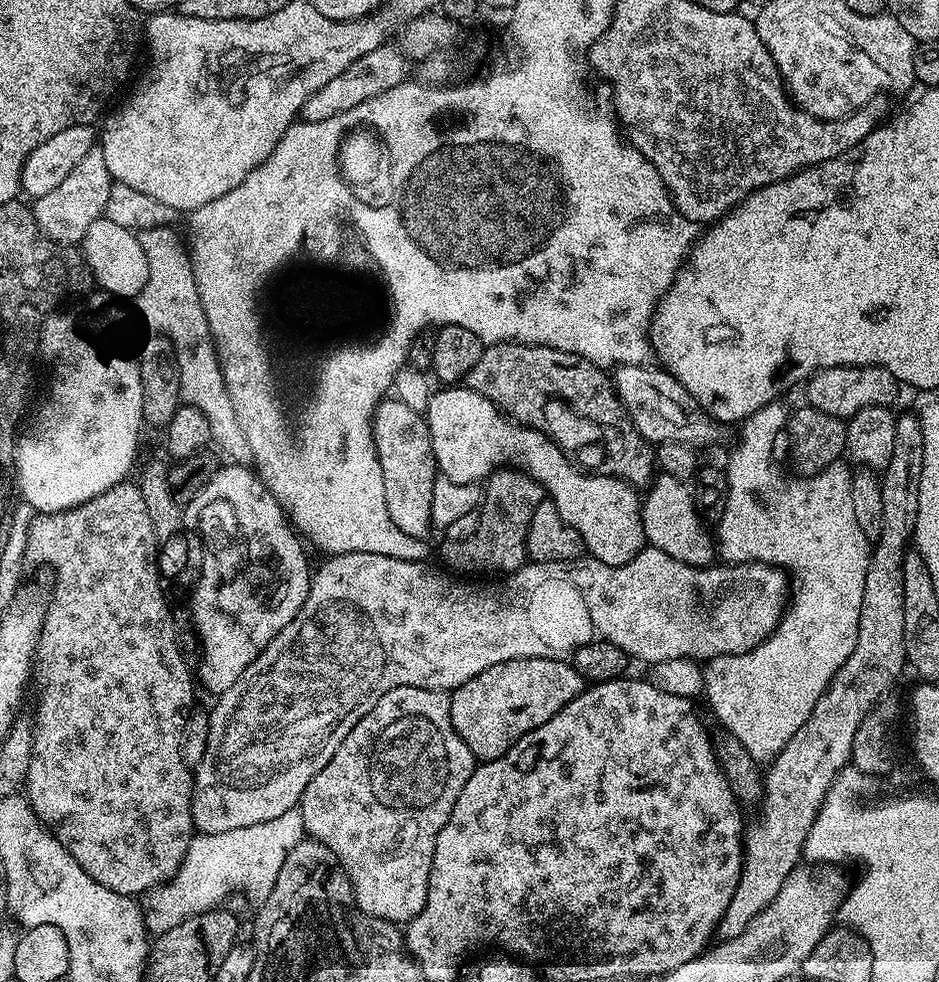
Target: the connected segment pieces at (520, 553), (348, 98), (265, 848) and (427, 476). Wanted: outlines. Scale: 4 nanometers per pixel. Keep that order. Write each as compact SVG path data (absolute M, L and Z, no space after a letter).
M515 466L497 468L483 481L474 534L470 538L443 541L440 548L443 567L453 568L448 569L453 573L465 572L468 578L504 578L510 572L517 572L528 560L530 518L534 518L534 510L545 499L543 487L528 473Z
M391 43L383 44L378 50L370 54L362 54L354 66L346 66L338 78L333 78L331 82L326 82L322 90L310 94L302 106L299 119L306 124L317 124L326 122L326 118L334 118L334 114L342 114L346 110L354 110L354 106L362 106L366 98L374 98L386 90L394 90L394 86L403 84L409 79L408 64L410 60L399 47L392 48Z
M299 807L286 810L279 818L270 818L270 822L258 822L258 826L242 826L222 834L201 832L193 835L174 878L159 884L143 897L142 909L148 932L159 934L174 930L174 926L190 918L211 912L221 907L232 891L245 892L255 902L263 902L278 882L282 862L286 862L290 850L294 850L305 836Z
M385 398L372 416L372 437L382 466L384 505L390 514L390 522L394 522L394 526L410 538L425 539L429 535L428 530L433 527L431 502L438 479L427 419L421 413L410 410L406 402Z

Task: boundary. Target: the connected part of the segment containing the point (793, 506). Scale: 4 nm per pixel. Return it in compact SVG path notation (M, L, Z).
M777 402L762 406L762 410L758 410L754 415L743 421L744 437L741 438L740 445L733 450L728 464L726 463L728 494L724 497L724 513L721 514L718 521L720 529L715 529L714 536L718 541L719 559L720 556L724 559L721 561L728 564L774 564L788 573L790 577L790 599L787 608L784 609L783 618L778 622L776 629L761 644L754 646L750 651L742 654L730 654L729 656L715 656L713 660L707 661L703 665L704 676L700 673L701 665L697 661L687 660L686 658L663 660L662 663L653 664L650 668L650 672L652 672L652 676L650 675L651 683L662 689L666 694L696 698L696 695L704 688L705 694L708 695L708 704L712 707L713 714L720 719L719 723L730 734L734 734L734 738L738 738L738 742L742 742L742 746L746 746L748 753L757 762L771 762L786 744L794 738L795 732L810 718L815 703L822 698L824 691L830 686L836 671L846 662L854 650L855 643L858 642L859 615L862 611L863 591L866 590L866 570L873 549L873 545L868 541L861 527L858 526L857 517L854 515L854 507L851 502L852 481L847 475L838 477L836 484L828 484L827 479L829 477L824 474L811 477L810 482L800 482L804 484L779 484L776 481L776 476L772 473L772 443L779 438L780 432L782 436L790 415L789 409L784 409L782 405L783 403Z

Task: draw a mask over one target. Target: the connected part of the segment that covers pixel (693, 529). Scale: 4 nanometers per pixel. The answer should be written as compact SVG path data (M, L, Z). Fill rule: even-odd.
M660 472L643 497L640 522L644 527L645 541L651 547L670 554L670 558L678 558L678 562L686 562L692 568L703 568L713 563L713 533L702 519L700 511L696 509L693 489L685 481Z

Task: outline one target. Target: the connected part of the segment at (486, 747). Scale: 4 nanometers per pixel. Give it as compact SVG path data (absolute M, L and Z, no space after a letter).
M527 656L510 662L498 662L490 666L490 670L474 674L474 678L462 682L462 686L454 689L449 702L450 718L459 738L470 748L477 761L497 760L509 752L527 732L533 732L538 726L550 722L550 718L554 718L554 714L565 708L585 687L585 680L572 669L567 659Z

